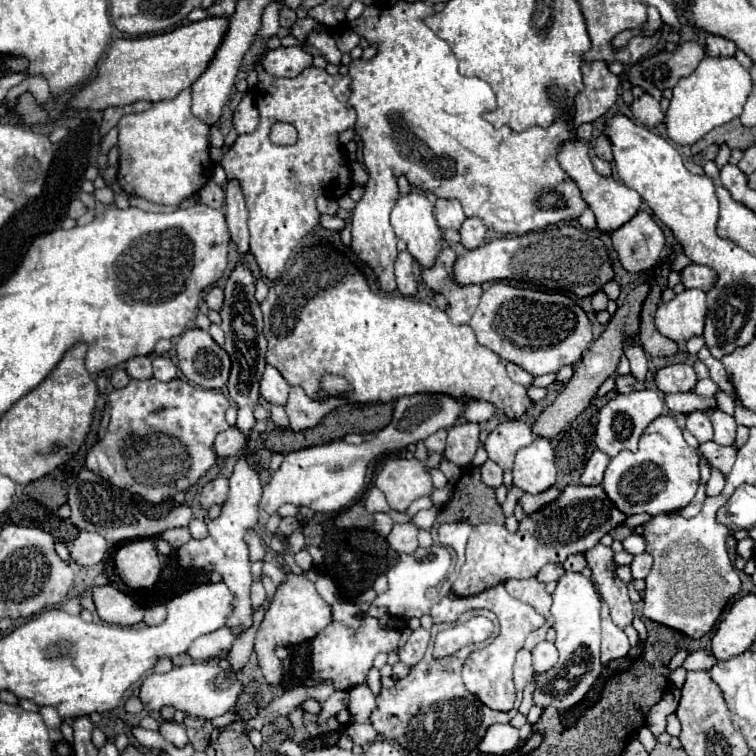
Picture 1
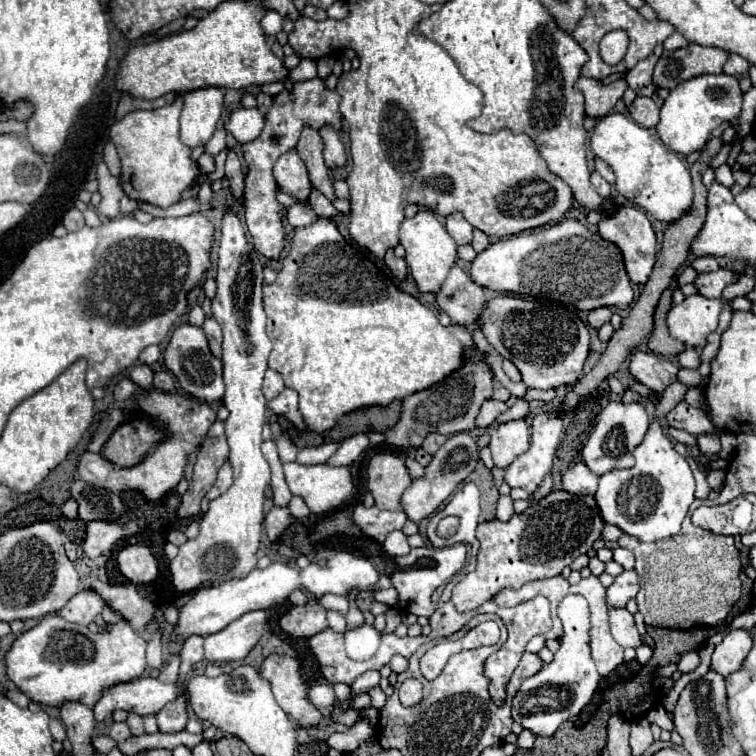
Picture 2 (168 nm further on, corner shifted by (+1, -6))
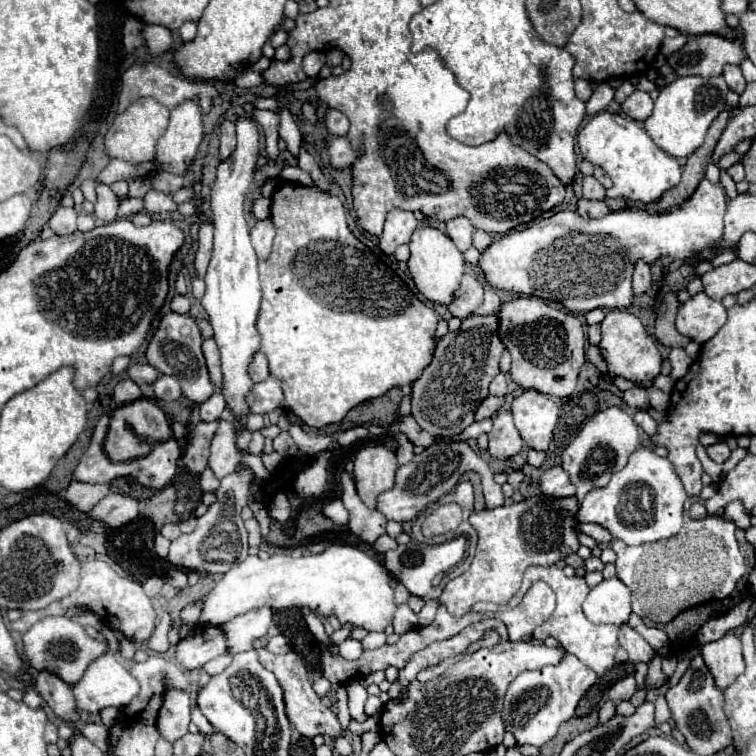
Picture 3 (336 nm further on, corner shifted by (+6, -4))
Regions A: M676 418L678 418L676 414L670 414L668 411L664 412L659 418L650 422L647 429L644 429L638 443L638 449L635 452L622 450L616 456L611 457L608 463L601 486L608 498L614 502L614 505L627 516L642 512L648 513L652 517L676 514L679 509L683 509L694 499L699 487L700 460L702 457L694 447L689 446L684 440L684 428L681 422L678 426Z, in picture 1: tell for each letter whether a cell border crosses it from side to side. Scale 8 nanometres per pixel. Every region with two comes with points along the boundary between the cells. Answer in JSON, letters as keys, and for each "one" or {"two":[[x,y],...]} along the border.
{"A":"one"}

